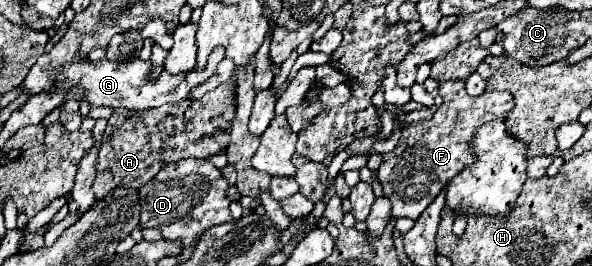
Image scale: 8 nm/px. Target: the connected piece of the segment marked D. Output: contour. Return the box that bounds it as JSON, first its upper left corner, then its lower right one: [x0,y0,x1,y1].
[138,159,232,247]

